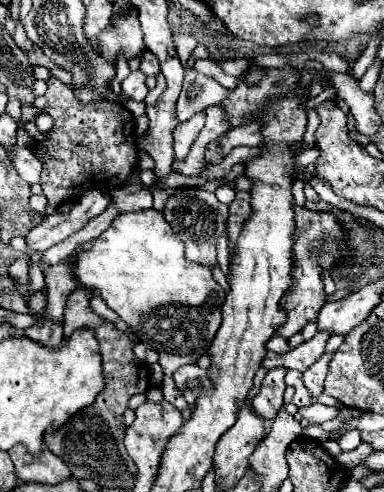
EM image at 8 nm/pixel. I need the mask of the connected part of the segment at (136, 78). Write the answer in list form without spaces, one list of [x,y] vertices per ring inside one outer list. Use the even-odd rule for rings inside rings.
[[[137,70],[137,72],[131,72],[127,78],[125,78],[125,82],[123,82],[123,92],[131,98],[131,100],[137,100],[137,102],[141,102],[141,100],[145,100],[145,96],[147,96],[147,86],[145,86],[145,74],[141,72],[141,70]]]

